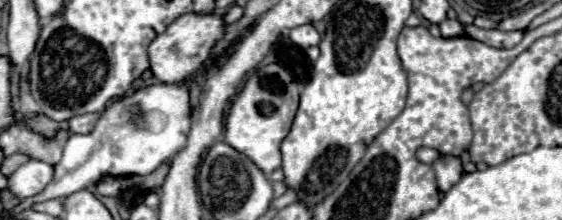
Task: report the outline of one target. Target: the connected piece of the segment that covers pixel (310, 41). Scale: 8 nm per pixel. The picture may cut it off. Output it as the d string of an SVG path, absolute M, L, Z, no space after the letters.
M301 25L301 27L295 27L289 31L289 39L299 45L301 49L307 49L311 45L319 45L321 41L321 35L315 31L313 25Z

